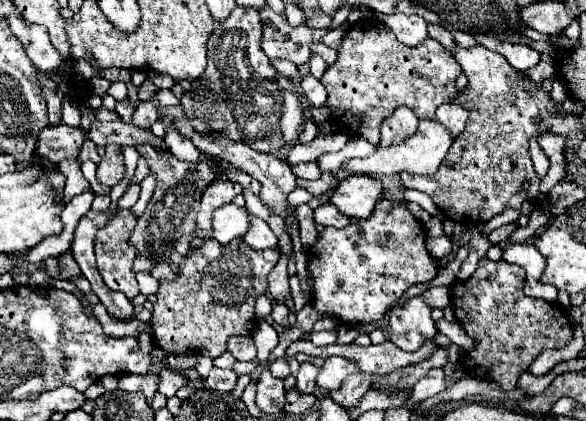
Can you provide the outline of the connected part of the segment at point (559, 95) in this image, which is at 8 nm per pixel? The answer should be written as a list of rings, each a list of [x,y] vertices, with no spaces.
[[[558,79],[553,81],[550,95],[558,104],[562,104],[569,97],[564,83]]]

